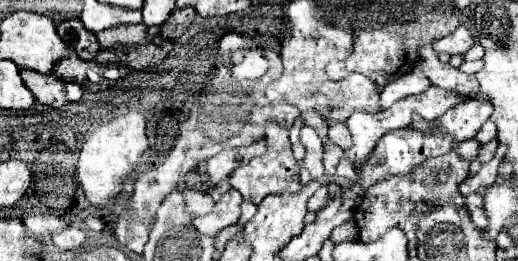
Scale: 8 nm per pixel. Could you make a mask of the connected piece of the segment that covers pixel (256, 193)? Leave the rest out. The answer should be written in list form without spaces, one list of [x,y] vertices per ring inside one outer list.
[[[268,122],[266,126],[266,140],[268,140],[268,152],[264,156],[252,158],[246,166],[240,166],[232,172],[230,184],[236,188],[244,200],[250,200],[254,204],[260,204],[268,194],[278,194],[278,192],[298,192],[300,190],[300,178],[298,178],[298,162],[292,156],[290,140],[288,140],[288,130],[280,128],[274,122]]]

